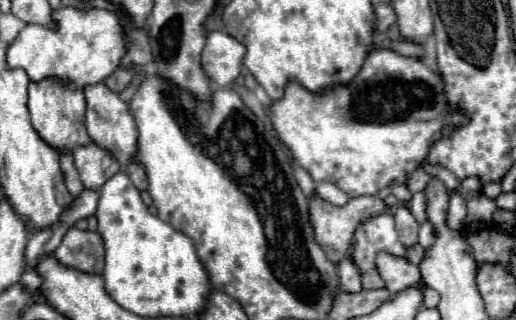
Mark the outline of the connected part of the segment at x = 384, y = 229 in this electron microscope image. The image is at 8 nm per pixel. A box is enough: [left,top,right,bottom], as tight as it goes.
[350,213,406,289]

